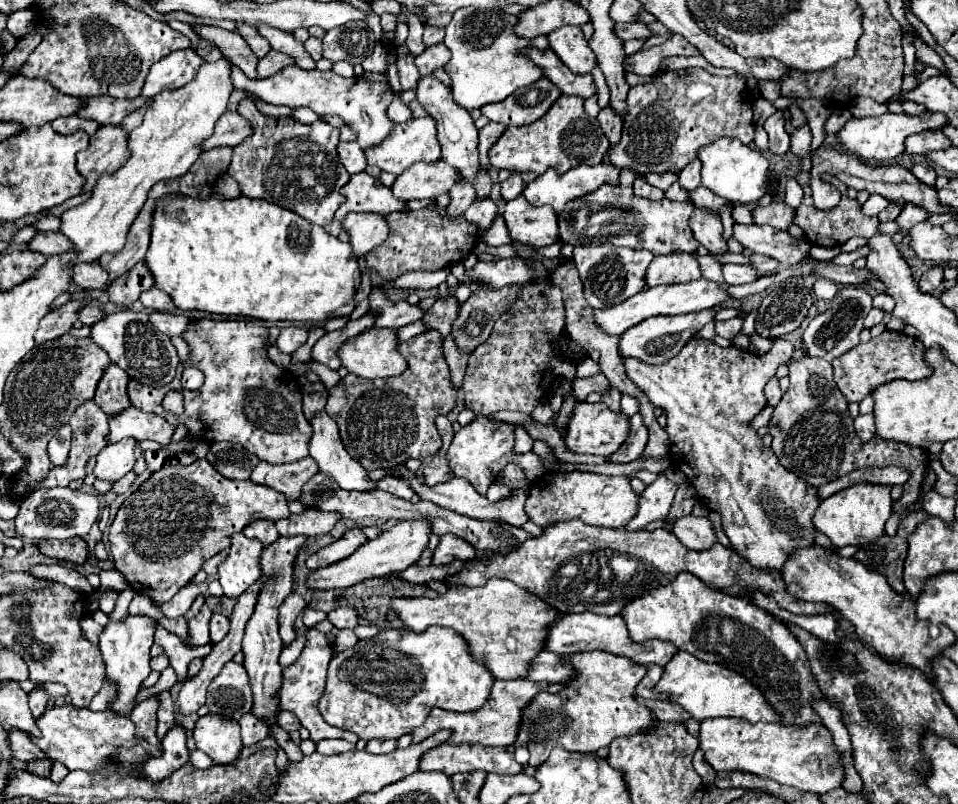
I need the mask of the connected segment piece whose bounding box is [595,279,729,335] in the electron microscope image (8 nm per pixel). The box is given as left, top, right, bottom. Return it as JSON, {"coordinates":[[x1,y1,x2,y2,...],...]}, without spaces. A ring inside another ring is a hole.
{"coordinates":[[697,279,697,281,677,283,677,285,657,285,657,287,651,287,647,291,641,291,629,297,625,303,613,305,611,309,603,309,603,311,595,309,595,321,609,335,623,335,629,327,655,315,681,315,681,313,691,313,691,311,715,309,715,307,723,307,725,301,729,301,729,293,719,283,709,281,709,279]]}

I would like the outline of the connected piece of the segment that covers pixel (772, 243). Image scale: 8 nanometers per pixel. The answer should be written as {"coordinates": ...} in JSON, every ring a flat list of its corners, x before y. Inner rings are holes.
{"coordinates":[[737,225,733,237,743,243,745,249,759,255,767,255,785,265,801,263,809,257,811,243,807,239,795,239,787,231,777,231,769,225]]}

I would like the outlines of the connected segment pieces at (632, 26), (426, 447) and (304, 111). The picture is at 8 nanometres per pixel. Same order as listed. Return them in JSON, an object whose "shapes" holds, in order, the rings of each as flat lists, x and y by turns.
{"shapes":[[[617,23,617,35,623,41,627,41,627,39,649,39,653,33,643,23]],[[431,329,407,343,399,343,399,353,407,357,409,363,401,377,365,381,349,373,339,385,329,389,325,411,337,421,347,453,367,471,391,469,409,459,429,459,429,455,437,453,441,447,435,417,447,415,455,407,457,391,449,379,439,331]],[[301,107,301,109,293,109,293,119,301,121,301,123,313,123,319,119,319,115,307,107]]]}

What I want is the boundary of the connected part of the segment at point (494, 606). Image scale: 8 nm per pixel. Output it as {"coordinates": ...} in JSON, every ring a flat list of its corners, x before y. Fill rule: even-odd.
{"coordinates":[[489,579,485,587,451,587,435,599,393,599,393,609,399,613,407,629,421,633,431,625,449,627,463,635,473,655,485,659,485,665,497,679,525,679,531,661,545,649,547,629,557,621,559,613,551,605,527,593,519,585,505,579]]}

